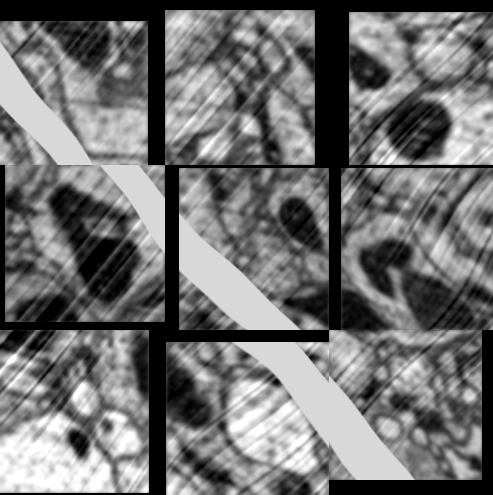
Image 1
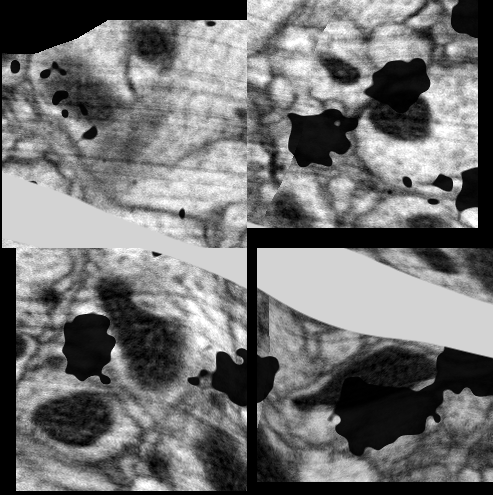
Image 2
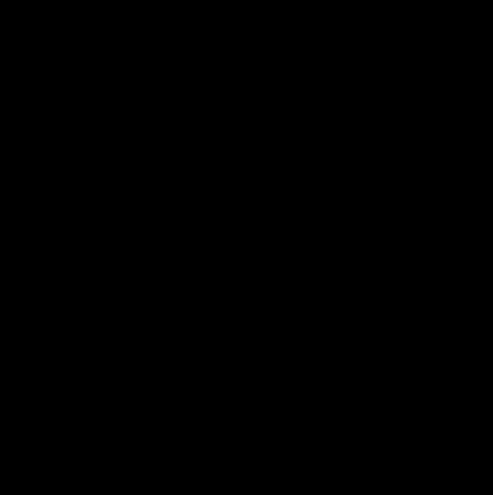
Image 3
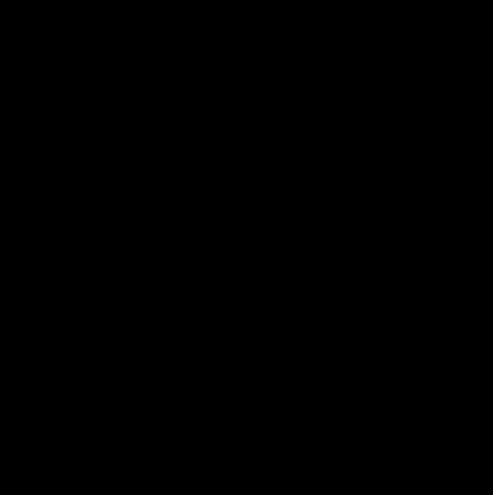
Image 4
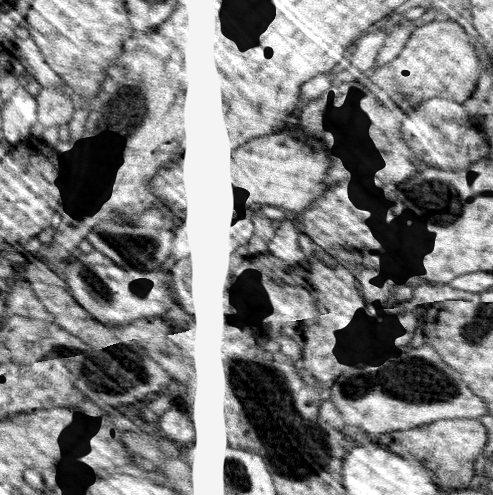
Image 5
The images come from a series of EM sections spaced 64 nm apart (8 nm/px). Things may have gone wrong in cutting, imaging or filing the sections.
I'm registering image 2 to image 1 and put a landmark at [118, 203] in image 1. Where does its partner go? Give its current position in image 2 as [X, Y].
[167, 281]

